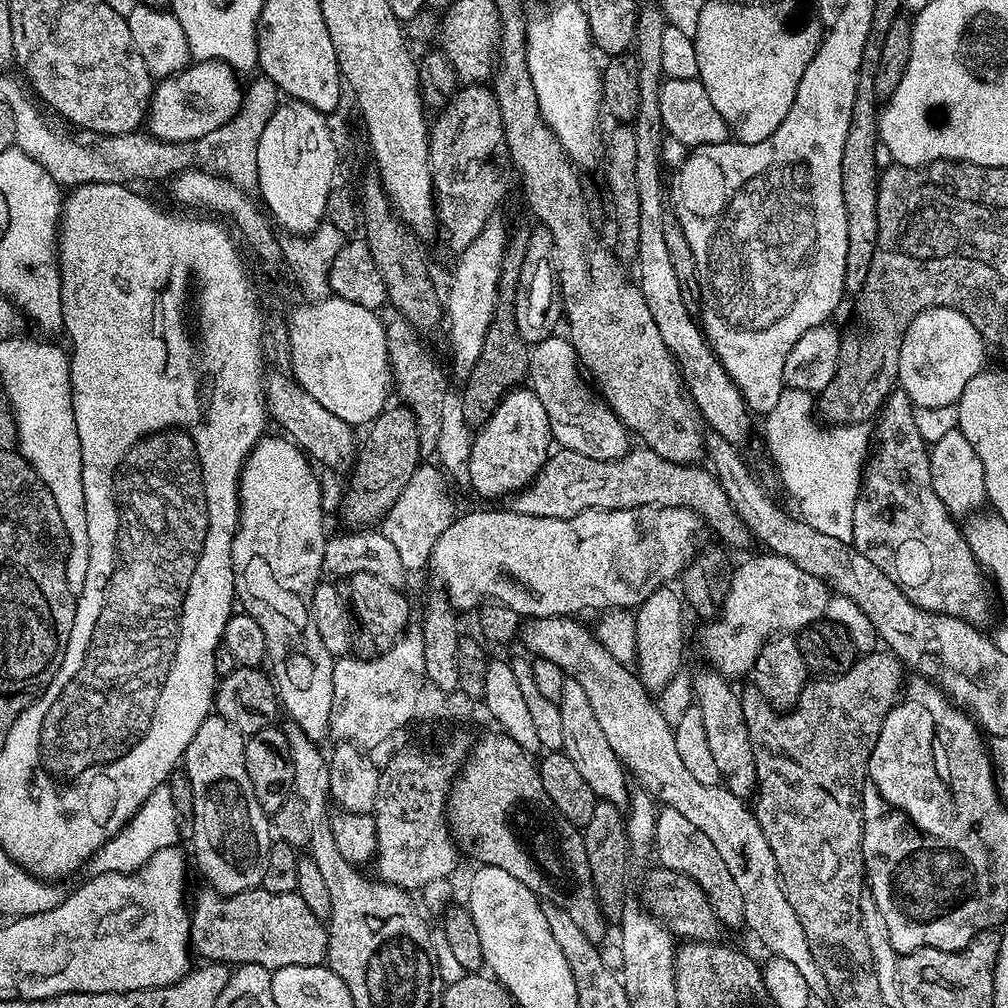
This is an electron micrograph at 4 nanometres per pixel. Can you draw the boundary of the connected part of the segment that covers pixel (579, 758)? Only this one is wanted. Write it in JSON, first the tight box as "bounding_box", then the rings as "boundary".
{"bounding_box":[558,679,630,805],"boundary":[[[565,679],[562,686],[562,698],[558,701],[560,713],[562,714],[562,750],[574,762],[575,768],[590,782],[597,798],[617,804],[627,805],[630,799],[629,773],[625,769],[625,764],[614,754],[610,748],[606,737],[602,734],[601,724],[597,721],[597,716],[593,713],[593,707],[584,690],[578,682]]]}

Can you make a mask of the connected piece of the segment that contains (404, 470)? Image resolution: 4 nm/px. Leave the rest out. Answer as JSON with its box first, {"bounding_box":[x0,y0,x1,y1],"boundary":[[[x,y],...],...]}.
{"bounding_box":[340,406,422,530],"boundary":[[[407,406],[392,407],[385,407],[380,417],[367,425],[368,433],[359,441],[358,455],[350,468],[349,492],[340,504],[340,516],[349,529],[368,530],[379,525],[422,463],[414,414]]]}

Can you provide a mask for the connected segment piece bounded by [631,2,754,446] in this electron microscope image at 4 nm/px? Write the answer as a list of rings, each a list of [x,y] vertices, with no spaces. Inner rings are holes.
[[[641,3],[636,14],[636,33],[632,39],[634,55],[638,62],[638,114],[631,121],[634,130],[634,143],[638,150],[638,162],[634,166],[638,177],[638,250],[634,267],[640,271],[638,283],[640,293],[646,298],[646,306],[650,306],[650,314],[654,314],[654,323],[658,325],[658,334],[662,334],[662,342],[675,358],[685,382],[687,393],[691,396],[696,410],[703,423],[711,431],[717,432],[726,442],[744,446],[748,435],[752,432],[753,413],[750,411],[744,395],[730,378],[722,362],[712,351],[701,327],[692,321],[693,313],[683,304],[682,292],[678,286],[674,265],[670,262],[669,251],[666,250],[665,235],[662,234],[662,214],[666,207],[666,186],[660,182],[660,148],[664,145],[666,133],[662,122],[662,110],[658,110],[658,94],[660,85],[666,77],[662,70],[662,30],[666,26],[664,12],[659,3]]]

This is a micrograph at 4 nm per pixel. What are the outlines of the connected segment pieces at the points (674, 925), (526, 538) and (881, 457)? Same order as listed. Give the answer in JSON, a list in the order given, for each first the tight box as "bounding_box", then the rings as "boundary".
[{"bounding_box":[638,866,722,942],"boundary":[[[653,866],[644,876],[638,900],[673,937],[683,938],[688,942],[716,942],[721,939],[722,925],[718,914],[714,914],[710,898],[704,893],[702,886],[698,886],[698,882],[694,882],[686,874],[678,874],[678,870]]]},{"bounding_box":[427,506,702,620],"boundary":[[[642,506],[641,508],[591,508],[582,510],[582,514],[574,514],[574,518],[546,518],[545,516],[535,516],[534,514],[522,514],[505,510],[505,512],[468,512],[457,515],[452,525],[446,530],[433,546],[432,556],[427,562],[427,567],[433,574],[445,584],[446,595],[457,609],[472,608],[479,609],[485,602],[505,604],[510,606],[510,610],[517,612],[522,618],[533,620],[550,619],[552,616],[575,617],[578,613],[584,612],[587,608],[595,610],[611,610],[622,608],[625,610],[635,610],[640,607],[650,594],[654,594],[658,589],[665,587],[669,582],[675,581],[679,577],[689,560],[696,555],[698,545],[696,545],[696,535],[702,528],[702,520],[695,512],[689,508],[651,508]]]},{"bounding_box":[850,390,989,626],"boundary":[[[902,390],[893,391],[884,401],[883,411],[875,421],[876,428],[874,424],[874,451],[867,457],[860,493],[854,502],[850,543],[857,552],[866,554],[870,562],[874,562],[892,577],[904,591],[906,598],[914,602],[914,606],[925,608],[927,612],[942,612],[945,616],[980,626],[988,616],[989,581],[970,550],[967,535],[962,528],[960,532],[956,525],[959,523],[946,510],[942,498],[934,494],[934,482],[930,474],[930,448],[922,435],[918,434],[912,417],[913,407],[912,399]]]}]

